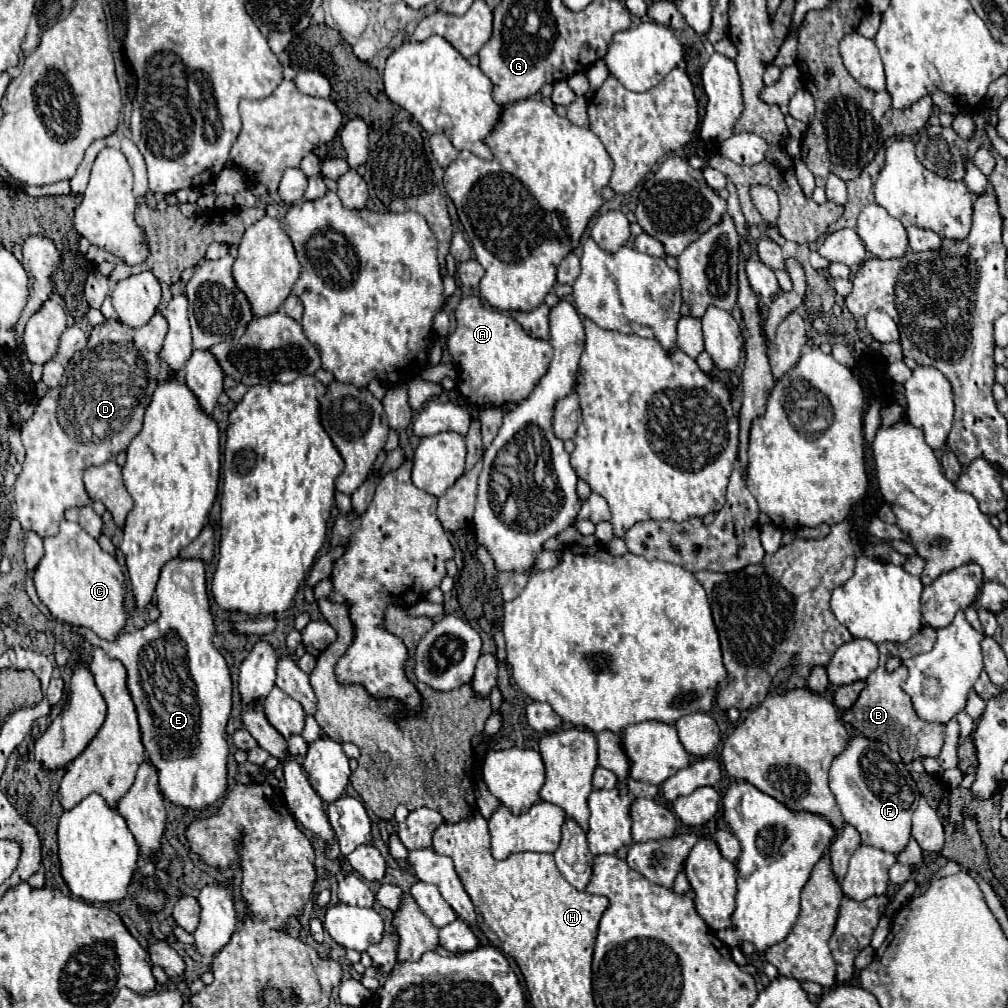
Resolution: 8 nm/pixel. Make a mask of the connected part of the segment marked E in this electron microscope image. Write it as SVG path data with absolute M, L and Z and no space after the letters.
M175 557L171 559L163 571L161 571L161 577L159 577L159 583L157 583L157 591L155 591L155 597L157 597L157 605L159 605L159 619L149 623L147 627L139 629L139 631L133 631L133 633L125 633L125 635L119 635L117 639L113 641L107 641L107 639L101 639L99 635L95 635L91 629L81 629L77 627L77 635L85 637L91 645L97 645L101 647L111 659L117 659L123 663L123 667L127 669L127 689L129 689L129 695L133 699L133 705L137 709L137 715L139 715L139 727L141 727L141 741L145 745L145 755L147 755L147 763L153 765L157 769L157 777L159 777L159 789L163 793L163 797L167 801L171 801L173 805L177 807L183 807L183 809L193 809L193 811L205 811L207 807L211 807L215 801L219 801L225 791L227 791L227 785L229 785L229 771L227 771L227 757L229 757L229 745L225 741L225 727L227 727L227 721L229 721L229 715L231 715L231 689L233 689L233 683L231 683L231 675L229 675L229 669L227 669L227 663L223 659L223 655L215 649L211 637L213 637L213 617L211 617L211 611L209 611L209 599L207 599L207 587L205 587L205 563L201 559L183 559L183 557Z

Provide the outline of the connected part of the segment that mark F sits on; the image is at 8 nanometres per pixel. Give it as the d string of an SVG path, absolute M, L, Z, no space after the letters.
M853 737L829 769L829 787L845 823L859 831L863 845L871 845L893 855L899 855L907 847L911 839L911 815L921 795L901 757L885 743L871 741L867 737Z

